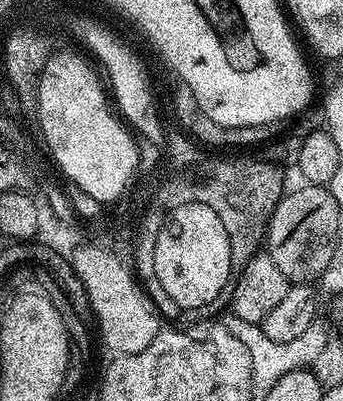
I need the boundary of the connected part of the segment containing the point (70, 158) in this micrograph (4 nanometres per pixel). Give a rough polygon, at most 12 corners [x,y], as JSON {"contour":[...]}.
{"contour":[[79,54],[42,68],[52,164],[92,197],[125,193],[134,134]]}

